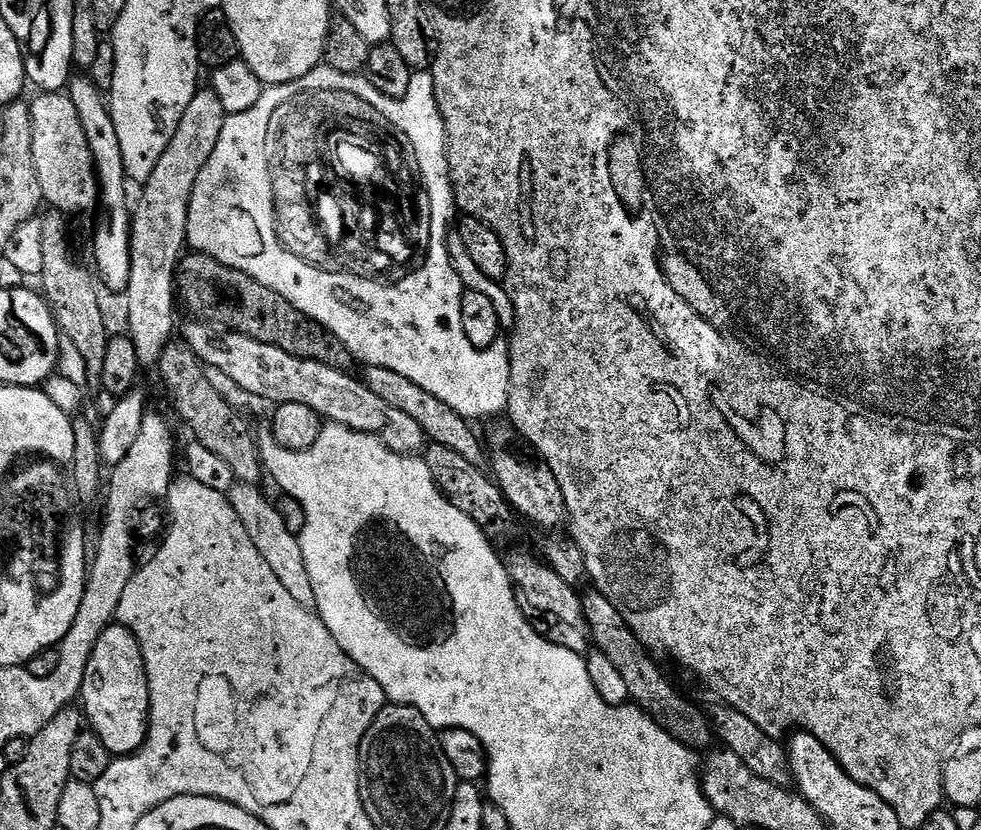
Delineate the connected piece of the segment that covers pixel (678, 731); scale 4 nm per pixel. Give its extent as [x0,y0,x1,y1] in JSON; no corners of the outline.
[583,590,714,750]

